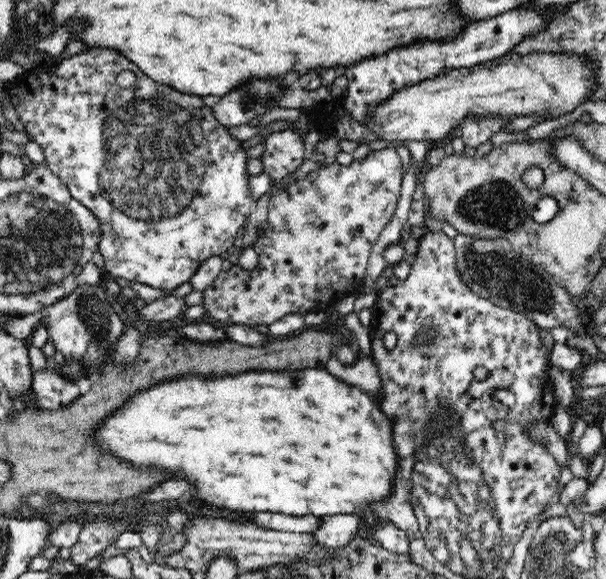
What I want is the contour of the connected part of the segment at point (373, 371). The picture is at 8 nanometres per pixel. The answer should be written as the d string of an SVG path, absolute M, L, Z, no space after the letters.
M362 355L353 365L343 365L337 356L329 357L325 369L338 379L351 385L357 385L368 394L376 395L377 391L381 393L381 377L370 356Z

